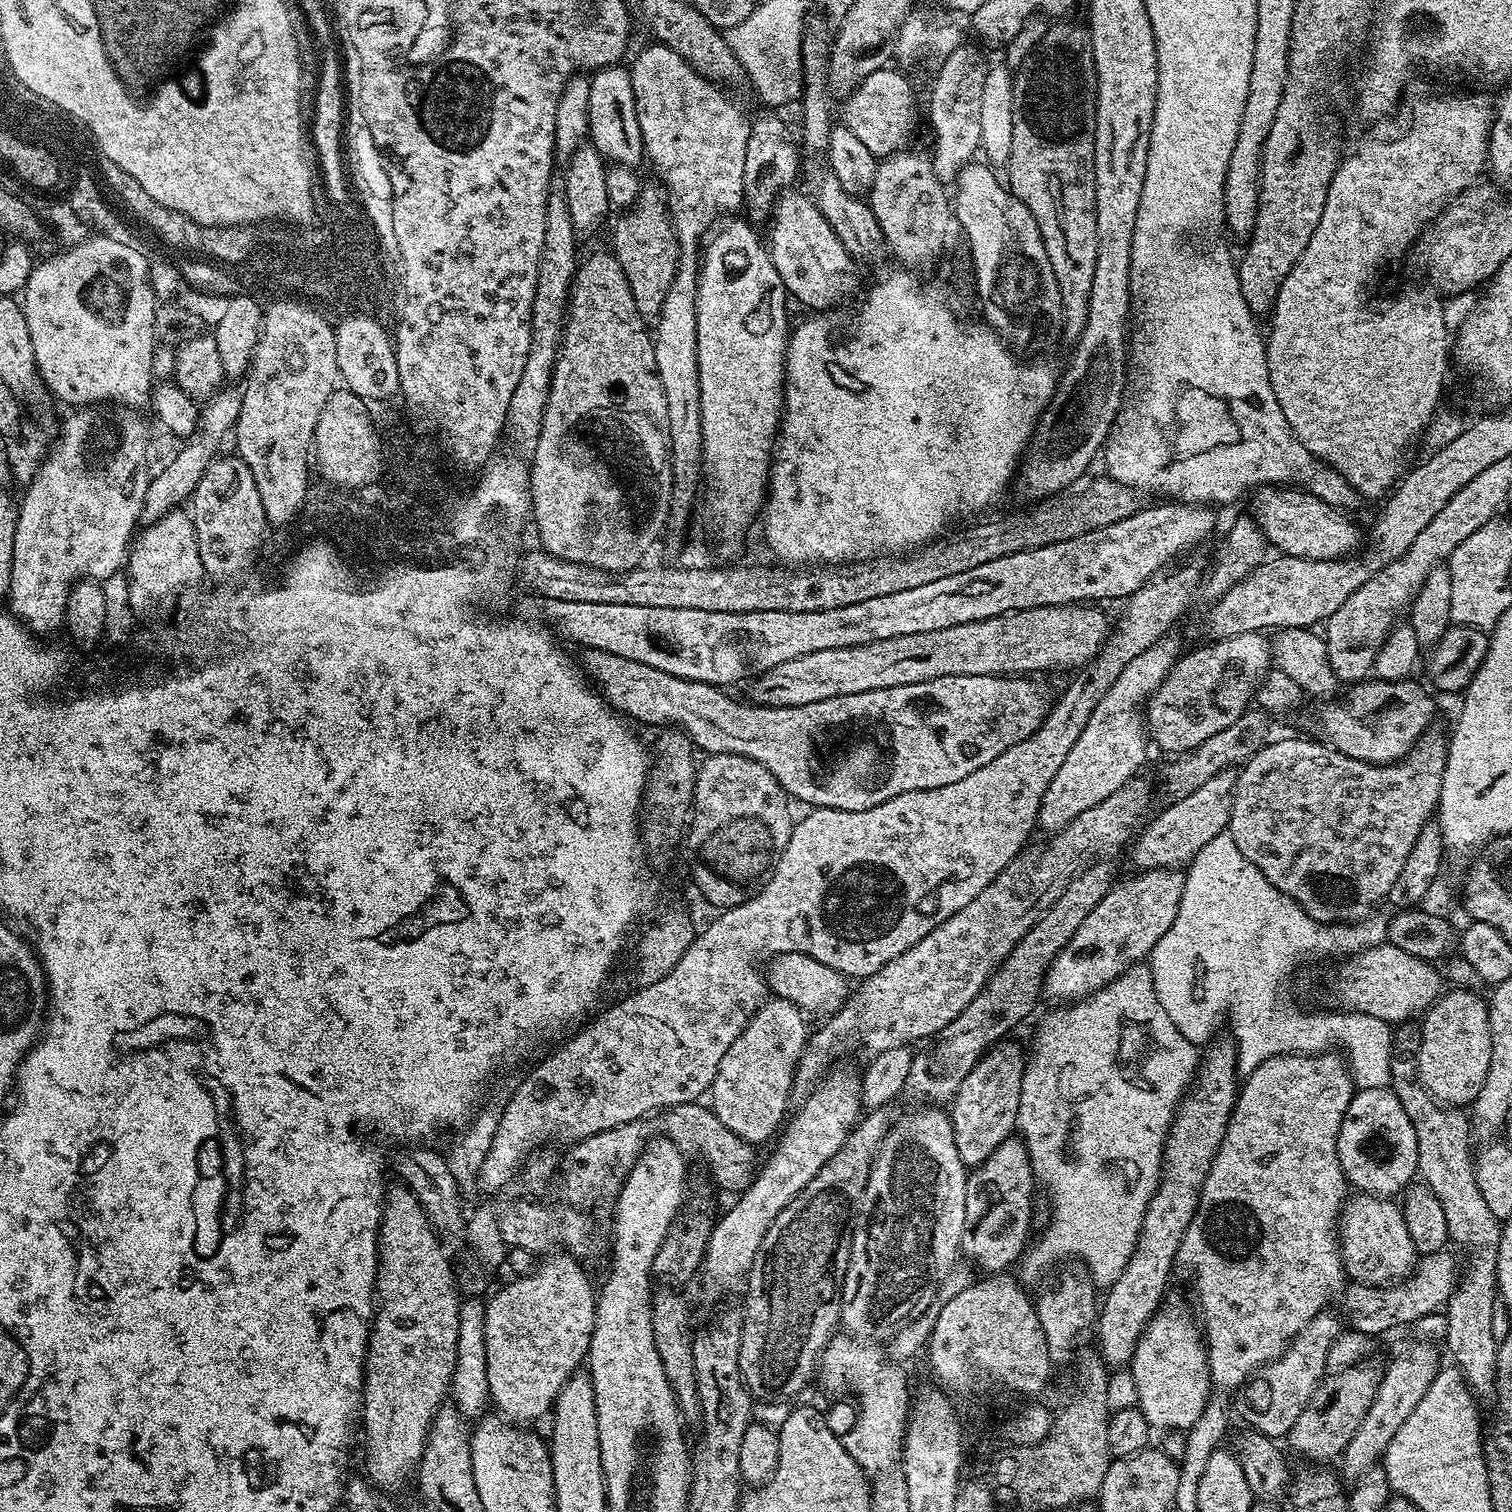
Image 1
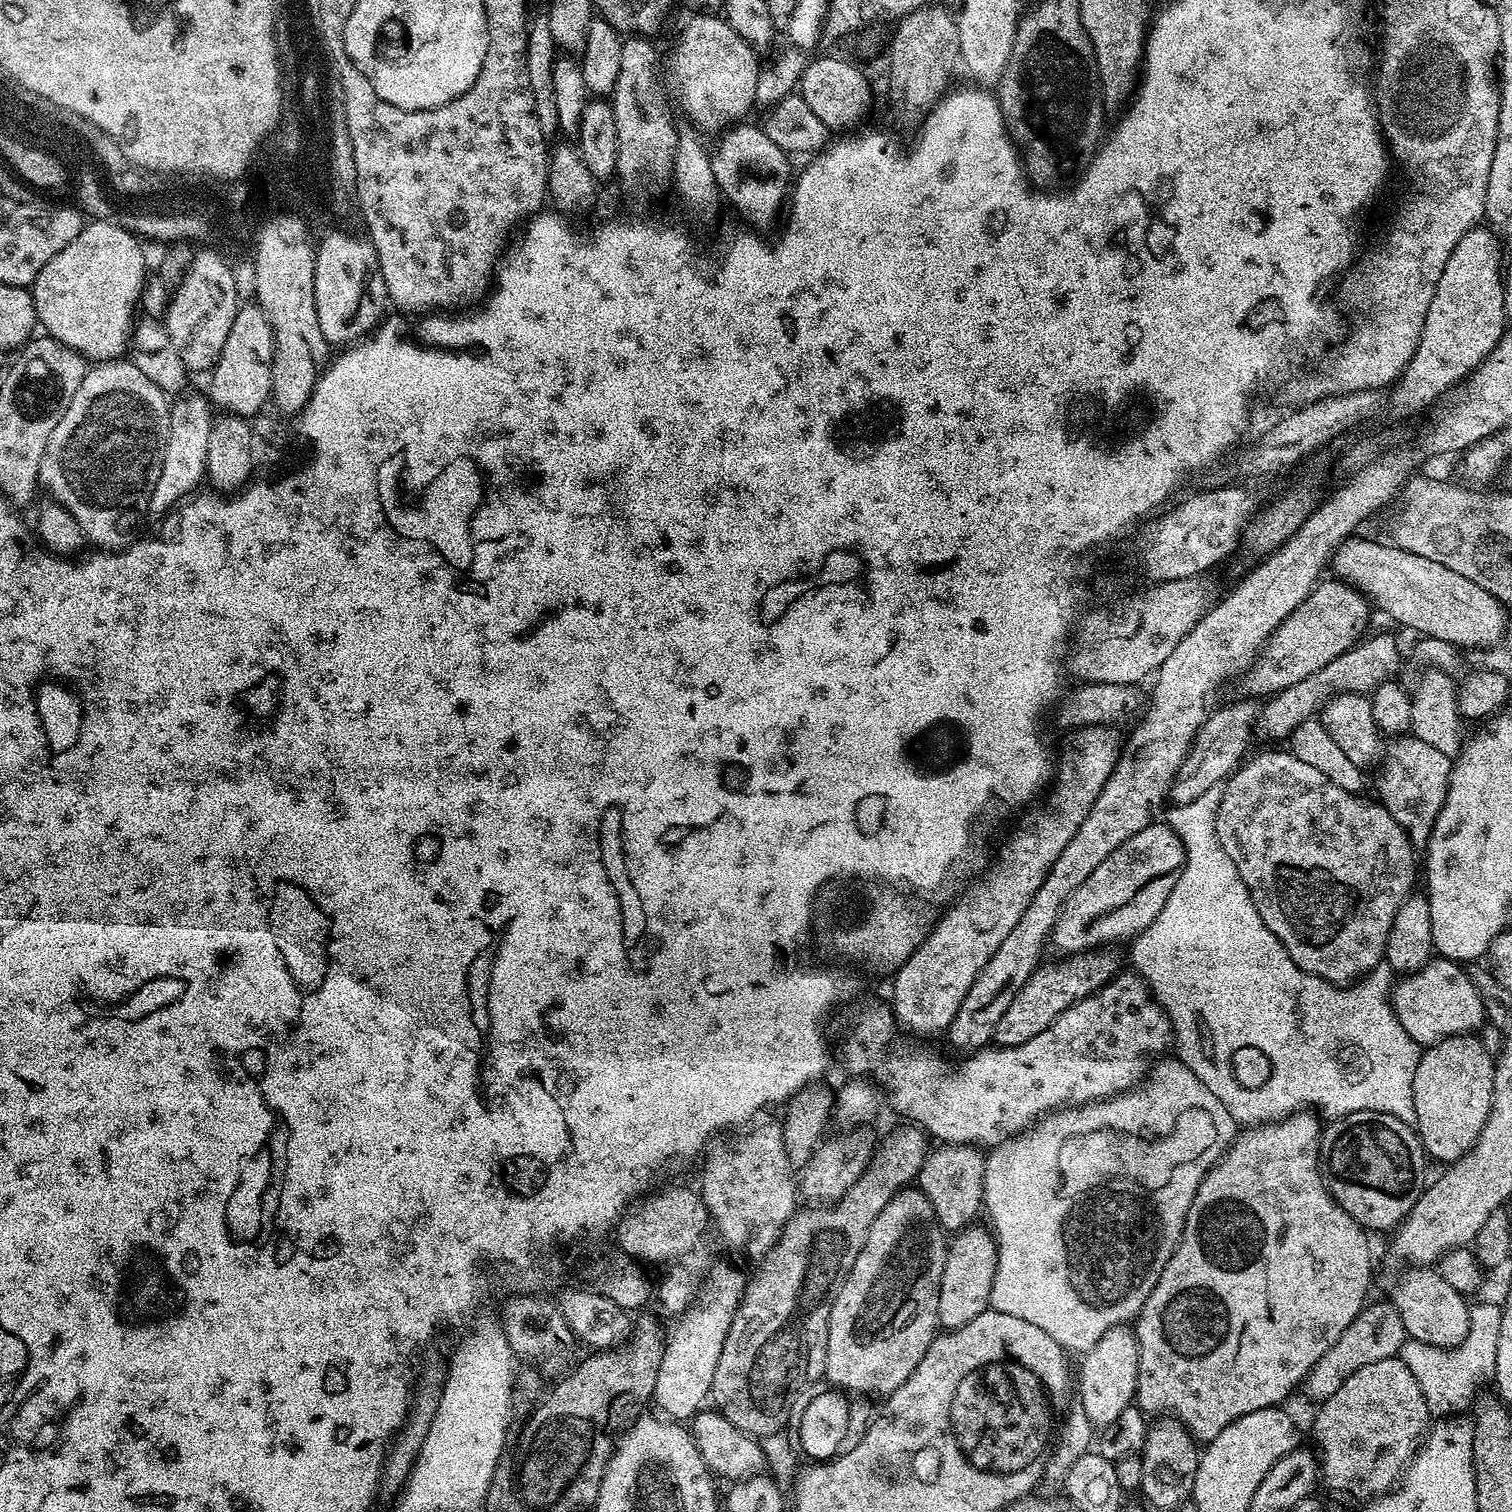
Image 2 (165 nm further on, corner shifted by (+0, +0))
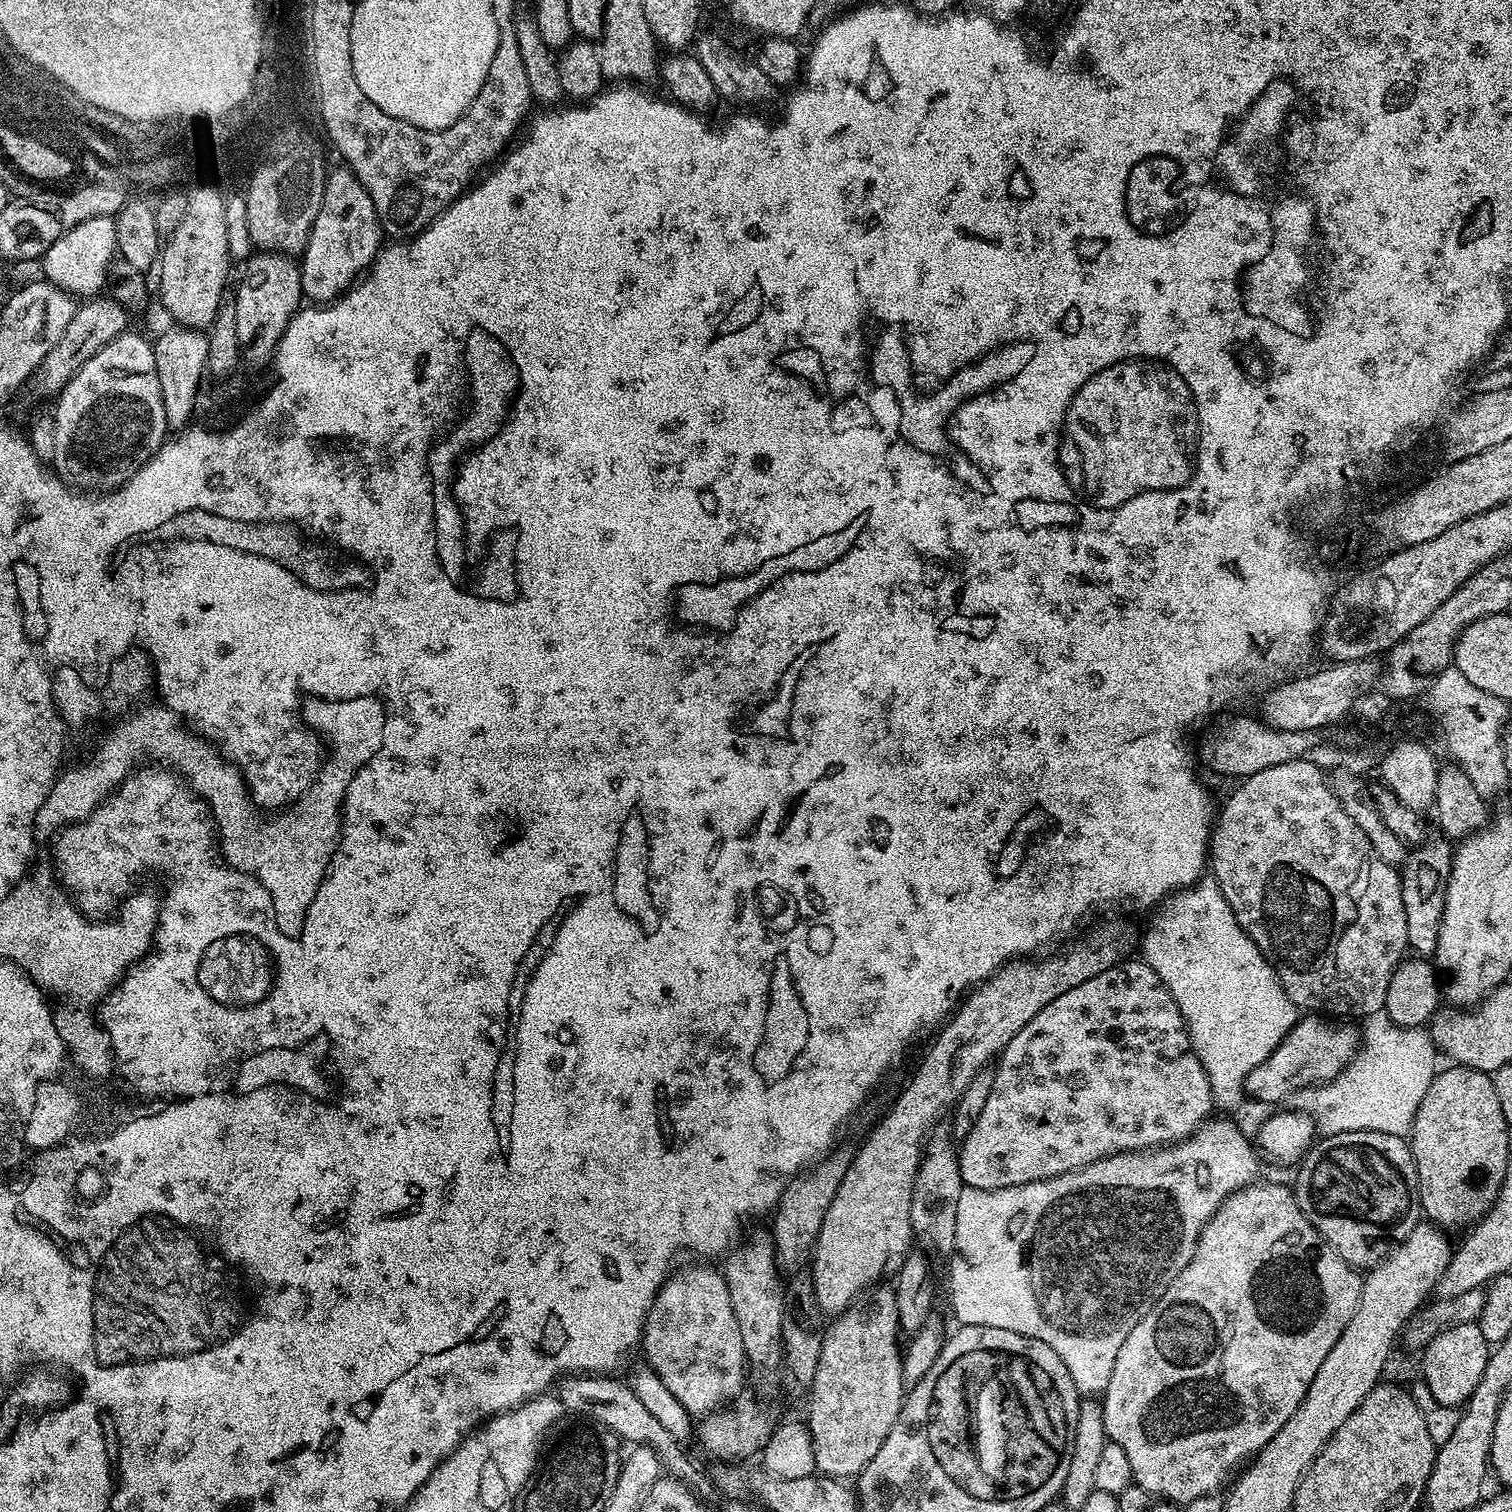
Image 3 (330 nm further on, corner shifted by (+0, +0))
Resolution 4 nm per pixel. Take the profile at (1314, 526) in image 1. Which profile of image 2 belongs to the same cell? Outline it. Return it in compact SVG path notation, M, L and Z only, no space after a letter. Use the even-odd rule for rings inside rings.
M1360 534L1353 535L1344 541L1336 550L1330 561L1330 568L1339 579L1346 584L1359 588L1373 605L1382 608L1392 620L1397 620L1404 628L1413 628L1421 637L1442 639L1463 648L1488 648L1496 644L1504 636L1505 605L1501 604L1494 594L1482 590L1478 582L1470 582L1470 578L1462 578L1450 566L1442 566L1442 562L1434 562L1431 558L1422 558L1418 554L1410 554L1406 550L1397 548L1391 542L1379 544L1376 540L1363 540Z

